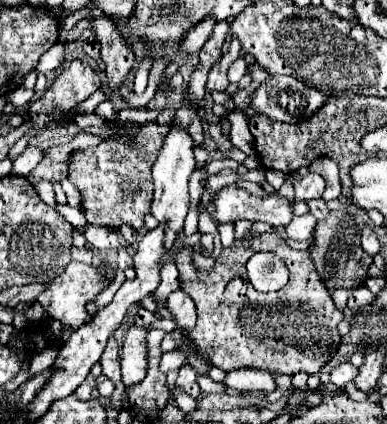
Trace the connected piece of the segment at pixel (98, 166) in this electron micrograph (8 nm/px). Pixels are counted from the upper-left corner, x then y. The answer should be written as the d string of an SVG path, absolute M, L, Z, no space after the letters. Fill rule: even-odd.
M149 122L143 124L141 130L131 130L131 128L123 128L123 136L135 136L135 144L129 146L121 140L105 140L99 146L91 146L85 150L77 150L71 154L69 158L69 180L79 188L83 202L81 208L85 212L87 224L91 226L105 226L105 228L113 228L119 230L123 224L139 230L144 225L146 214L150 213L151 203L151 166L153 166L153 156L159 154L159 146L163 136L167 136L167 124L157 124L157 122Z

